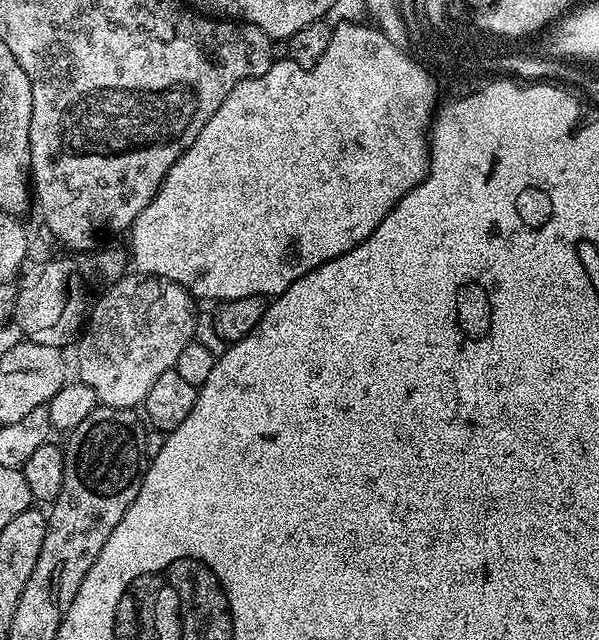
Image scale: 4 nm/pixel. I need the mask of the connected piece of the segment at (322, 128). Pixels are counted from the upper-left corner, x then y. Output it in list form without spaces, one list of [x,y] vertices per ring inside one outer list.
[[[351,22],[355,24],[341,24],[333,28],[331,34],[331,42],[324,52],[323,58],[319,58],[319,62],[314,68],[300,68],[294,60],[279,60],[270,64],[269,69],[262,74],[250,80],[239,82],[235,86],[235,90],[231,90],[231,94],[227,94],[227,98],[223,98],[223,106],[219,106],[219,110],[215,110],[215,114],[211,114],[211,118],[207,122],[207,126],[203,126],[203,130],[199,130],[199,138],[195,138],[195,142],[191,142],[191,146],[178,158],[171,166],[171,170],[163,178],[163,182],[159,186],[155,198],[148,206],[135,218],[133,225],[129,227],[127,239],[129,239],[129,248],[127,247],[127,256],[133,264],[138,268],[142,277],[156,276],[163,280],[170,280],[176,284],[182,284],[189,292],[189,295],[198,301],[209,299],[212,302],[220,302],[222,300],[234,300],[235,298],[247,298],[248,296],[264,296],[266,298],[276,298],[280,292],[287,290],[287,286],[291,286],[291,282],[295,282],[299,278],[303,278],[303,274],[307,274],[311,270],[315,270],[320,264],[325,264],[328,260],[333,260],[337,256],[341,256],[347,250],[351,250],[355,246],[359,246],[368,236],[375,230],[375,226],[379,226],[379,222],[383,222],[383,218],[389,213],[402,198],[409,193],[415,186],[419,186],[419,182],[423,182],[429,174],[429,129],[435,119],[435,113],[438,111],[437,104],[437,84],[429,77],[429,72],[424,68],[424,63],[416,64],[411,57],[408,56],[406,49],[402,45],[394,44],[381,32],[377,26],[368,28],[363,22]]]

